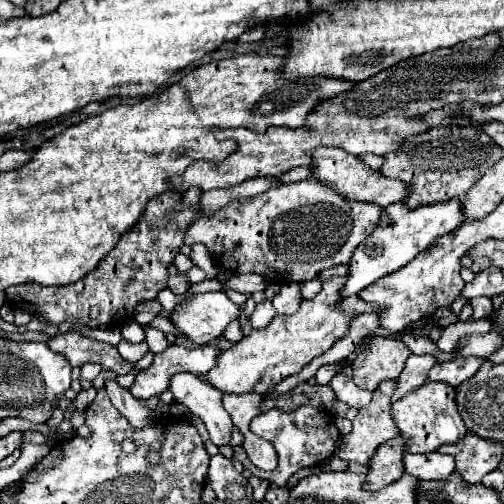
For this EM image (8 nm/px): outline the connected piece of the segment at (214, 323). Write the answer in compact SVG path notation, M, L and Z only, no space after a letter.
M223 291L203 293L177 305L168 318L191 341L207 345L209 341L221 337L231 321L239 319L239 305Z

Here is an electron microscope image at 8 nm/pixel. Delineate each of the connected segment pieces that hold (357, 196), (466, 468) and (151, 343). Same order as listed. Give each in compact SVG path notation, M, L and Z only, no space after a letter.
M315 149L311 153L313 157L313 163L311 163L311 169L315 173L315 177L323 183L333 183L333 187L343 195L343 197L349 197L353 201L369 201L369 203L375 203L379 207L387 207L391 203L397 203L397 201L405 201L407 199L407 185L399 179L389 179L385 177L381 171L375 171L371 167L367 167L357 155L351 155L343 149Z
M467 433L459 443L441 445L439 451L455 457L457 473L467 483L479 483L487 473L497 469L499 457L503 457L503 445L475 437L475 433Z
M149 327L145 331L145 341L147 342L150 351L154 354L163 352L168 346L166 334L161 330L152 327Z

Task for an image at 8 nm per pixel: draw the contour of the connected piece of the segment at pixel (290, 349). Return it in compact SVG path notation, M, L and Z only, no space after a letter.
M331 277L323 283L323 289L313 299L301 301L297 313L275 315L269 327L261 331L253 329L251 335L243 337L239 343L219 355L217 367L205 375L205 381L223 393L267 393L267 389L281 379L297 375L315 357L323 355L339 339L343 339L349 333L349 323L357 317L353 313L345 313L341 307L343 295L339 289L343 289L343 281L347 281L347 277Z

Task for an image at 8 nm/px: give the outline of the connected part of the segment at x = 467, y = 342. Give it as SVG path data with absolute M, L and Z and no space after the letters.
M489 331L485 335L471 335L467 339L463 339L457 349L461 351L463 357L473 355L473 357L491 357L491 353L495 353L495 349L499 349L499 345L503 345L503 337L499 337L499 333Z

